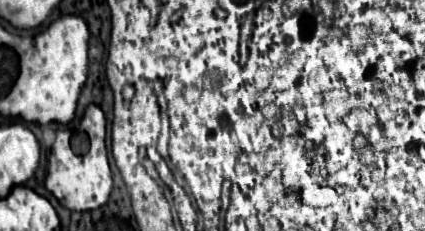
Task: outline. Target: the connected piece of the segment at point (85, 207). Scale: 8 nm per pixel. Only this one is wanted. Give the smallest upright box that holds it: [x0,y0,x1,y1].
[45,105,121,211]

